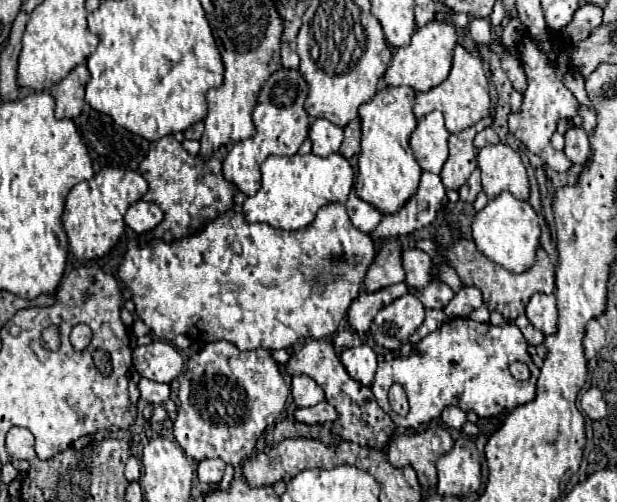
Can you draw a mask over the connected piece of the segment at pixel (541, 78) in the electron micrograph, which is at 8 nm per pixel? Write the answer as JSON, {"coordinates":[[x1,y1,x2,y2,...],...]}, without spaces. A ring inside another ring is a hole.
{"coordinates":[[524,35,520,39,518,51,522,55,520,61,522,61,522,67,528,77,528,89,524,93,524,103,522,103,520,113,510,113,508,127,516,139,520,139,532,153,540,155,554,171,566,171,572,163,564,157,564,153,558,153,550,147,550,137,556,131,558,119,572,119,576,115,576,107,578,107,578,101,574,99,574,95,560,81,560,77,570,67,568,51,564,45,560,45,556,61,550,61,548,55,538,47,538,43,534,39,530,39,528,35]]}

